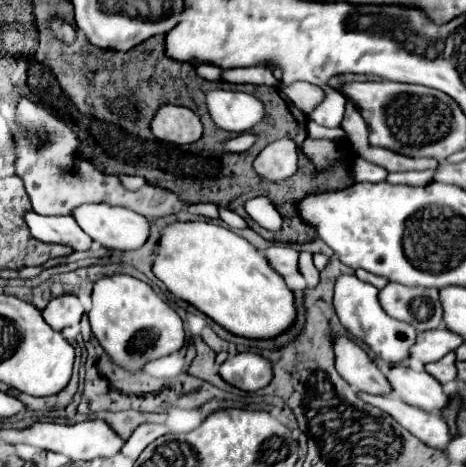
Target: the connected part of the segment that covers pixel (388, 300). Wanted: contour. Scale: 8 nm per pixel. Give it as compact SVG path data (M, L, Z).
M388 283L380 291L380 303L384 311L400 321L412 323L418 331L436 329L442 325L442 305L438 289L406 287L400 283Z

